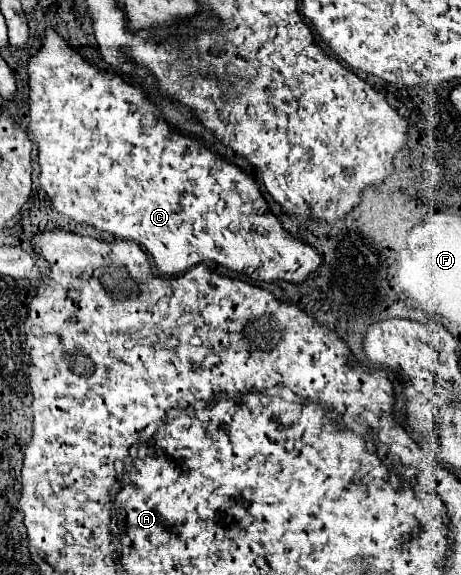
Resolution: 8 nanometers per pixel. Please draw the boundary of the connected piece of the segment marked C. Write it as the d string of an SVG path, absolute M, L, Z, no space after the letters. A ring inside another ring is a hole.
M47 30L45 44L29 60L27 70L29 130L39 146L39 182L57 212L137 242L153 256L163 274L183 272L199 262L215 260L253 280L303 282L321 264L319 254L311 246L283 230L281 222L269 212L253 178L197 142L175 134L163 120L155 124L155 115L161 113L140 85L129 84L122 75L83 62L53 30Z

